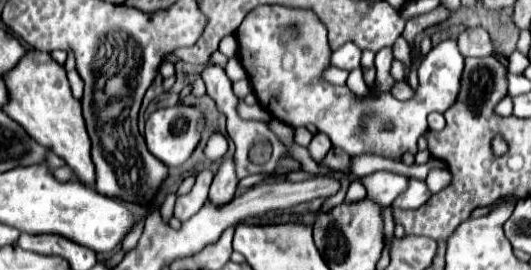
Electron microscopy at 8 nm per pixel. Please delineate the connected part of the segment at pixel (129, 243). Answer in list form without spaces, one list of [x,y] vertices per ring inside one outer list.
[[[141,219],[122,242],[122,249],[129,251],[136,247],[143,232],[144,220]]]

